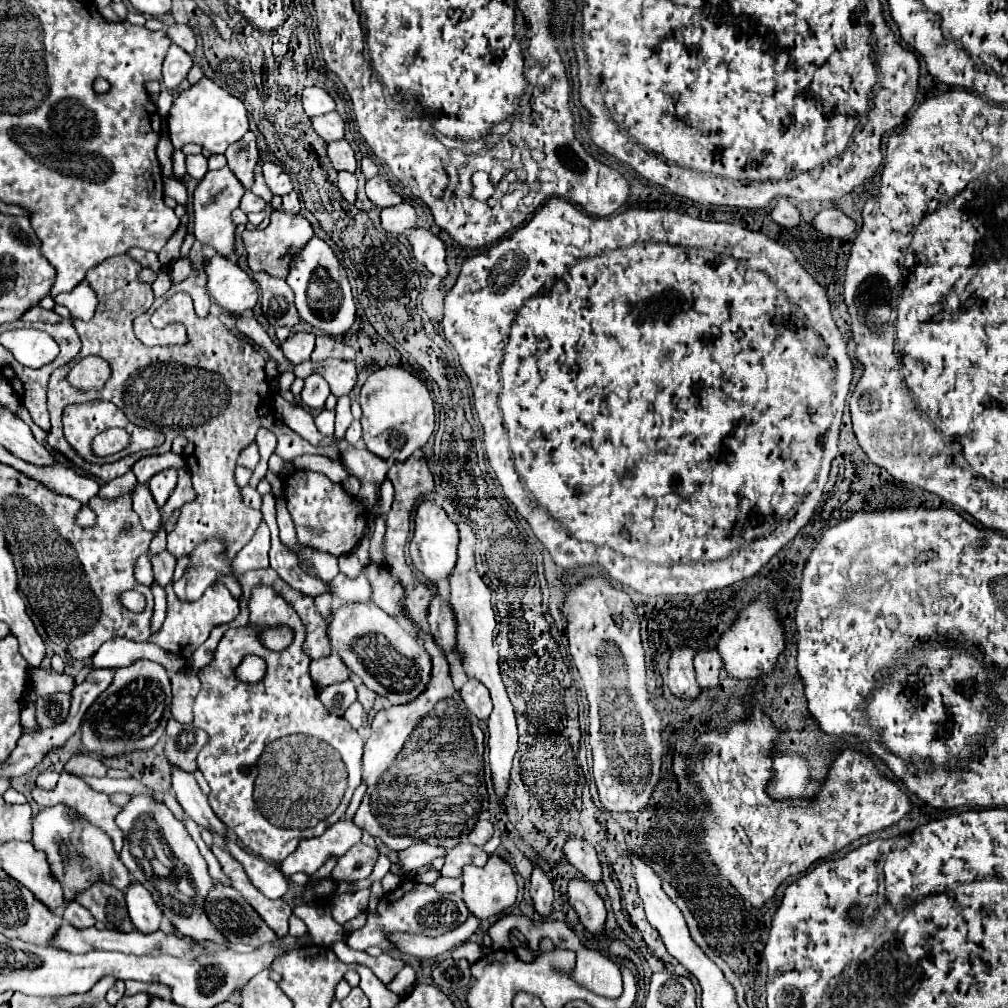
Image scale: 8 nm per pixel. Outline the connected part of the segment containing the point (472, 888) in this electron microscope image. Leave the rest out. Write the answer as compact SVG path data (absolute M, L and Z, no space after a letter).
M490 856L482 868L466 866L462 882L462 900L478 920L498 916L516 902L514 872L498 856Z

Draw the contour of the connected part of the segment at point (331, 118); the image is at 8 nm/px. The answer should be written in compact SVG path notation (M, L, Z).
M328 112L328 114L322 114L322 116L314 116L312 126L318 132L318 136L322 136L326 142L334 142L334 140L344 138L344 122L342 122L338 112Z

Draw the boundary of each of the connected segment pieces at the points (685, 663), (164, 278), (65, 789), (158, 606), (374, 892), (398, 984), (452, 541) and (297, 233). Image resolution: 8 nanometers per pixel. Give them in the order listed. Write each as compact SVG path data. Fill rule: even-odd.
M684 646L684 648L678 648L670 658L666 684L672 690L672 694L680 700L694 700L700 694L696 672L692 666L692 656L694 652Z
M160 273L157 276L157 279L152 284L152 289L154 292L155 298L165 294L171 287L171 282L167 273Z
M62 772L62 774L60 774L60 780L58 780L58 784L56 784L56 788L52 788L52 790L42 790L42 788L34 786L30 794L32 794L32 800L34 800L38 806L42 806L42 808L54 806L54 804L66 804L68 808L74 808L74 812L76 812L78 816L82 816L82 818L88 820L90 824L98 824L98 828L106 830L108 836L112 836L112 842L114 842L116 852L122 850L122 830L120 830L120 828L116 826L116 822L114 822L114 818L116 818L116 814L120 812L120 808L110 802L110 796L108 796L108 794L102 794L102 792L92 790L82 778L78 778L78 776L70 774L70 772Z
M154 580L150 586L152 594L154 594L154 620L152 620L152 632L156 632L162 626L164 614L166 614L166 592L162 590L162 586Z
M378 880L372 882L372 888L370 888L370 904L368 904L368 912L370 912L370 914L376 912L376 906L378 906L382 894L384 894L384 890L382 890L382 882L378 882Z
M404 966L404 968L394 976L394 980L392 980L390 984L386 984L386 988L388 988L390 992L400 995L404 993L404 990L408 990L410 986L414 986L414 980L416 980L414 968L412 968L412 966Z
M430 500L420 502L414 514L414 536L410 540L410 554L414 568L422 572L426 582L436 584L440 578L450 576L456 560L456 548L458 548L458 528L442 510L442 506Z
M272 210L270 224L264 230L244 230L242 232L250 270L252 272L270 272L272 276L286 278L286 268L290 264L290 256L298 248L302 248L302 244L306 244L306 240L310 240L310 236L314 236L314 230L306 218L302 218L300 214L290 216L284 210Z

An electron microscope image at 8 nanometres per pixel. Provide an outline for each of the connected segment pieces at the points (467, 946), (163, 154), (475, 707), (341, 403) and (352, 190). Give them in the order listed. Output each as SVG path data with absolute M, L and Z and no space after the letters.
M464 942L460 944L458 948L452 950L452 956L454 958L464 958L464 960L470 960L472 964L482 956L482 946L480 944L474 944L474 942Z
M162 136L158 143L158 160L160 160L160 166L162 166L164 178L174 178L174 172L172 172L172 152L174 152L174 146L172 146L170 138Z
M468 680L462 686L460 696L466 702L472 716L476 716L480 722L488 722L488 716L492 712L492 700L490 700L490 694L486 692L486 688L482 688L482 684L478 684L478 680Z
M340 396L336 402L336 438L344 438L346 428L352 424L352 412L350 412L350 396Z
M338 172L338 188L348 204L356 200L356 176L350 172Z

